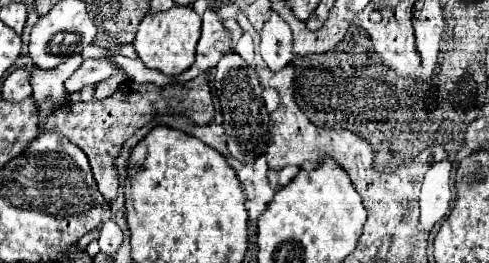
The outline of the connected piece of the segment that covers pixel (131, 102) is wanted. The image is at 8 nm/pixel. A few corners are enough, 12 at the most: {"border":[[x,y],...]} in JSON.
{"border":[[207,75],[185,85],[125,81],[105,99],[65,103],[43,123],[89,157],[117,197],[113,157],[157,115],[213,119]]}

